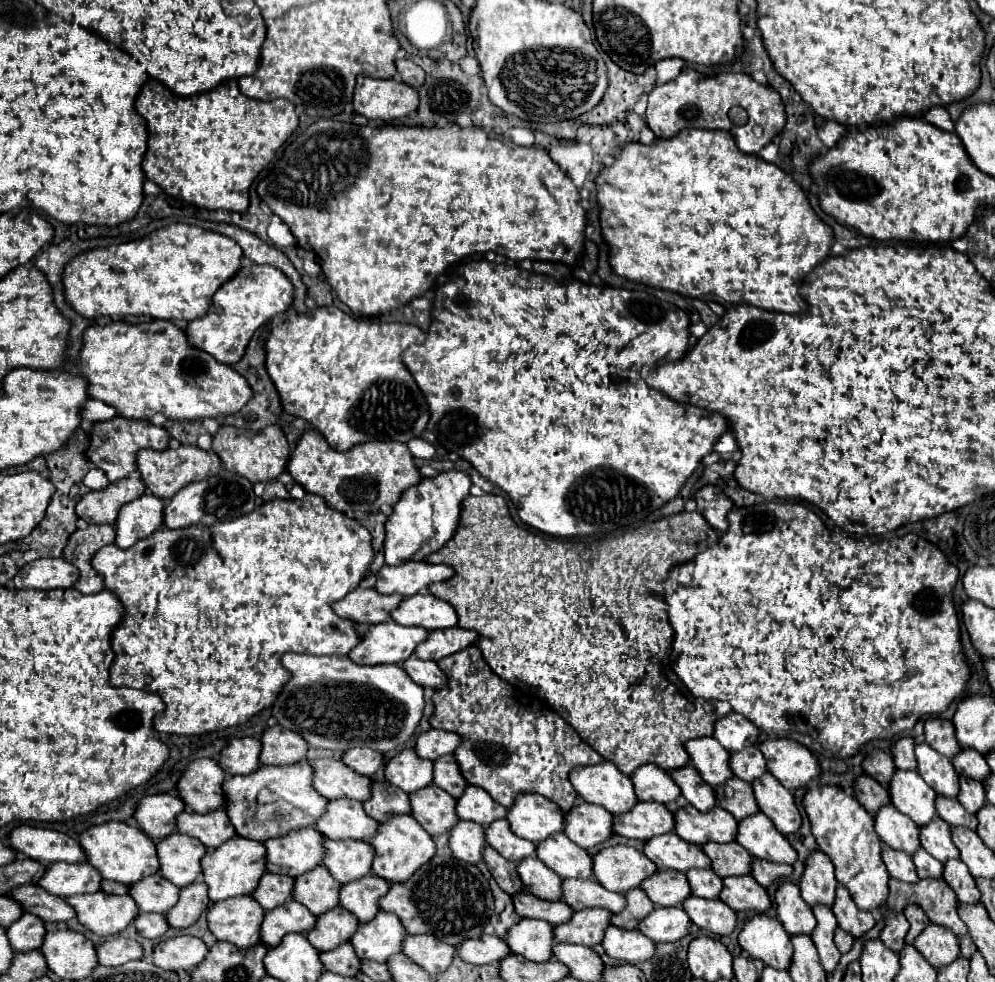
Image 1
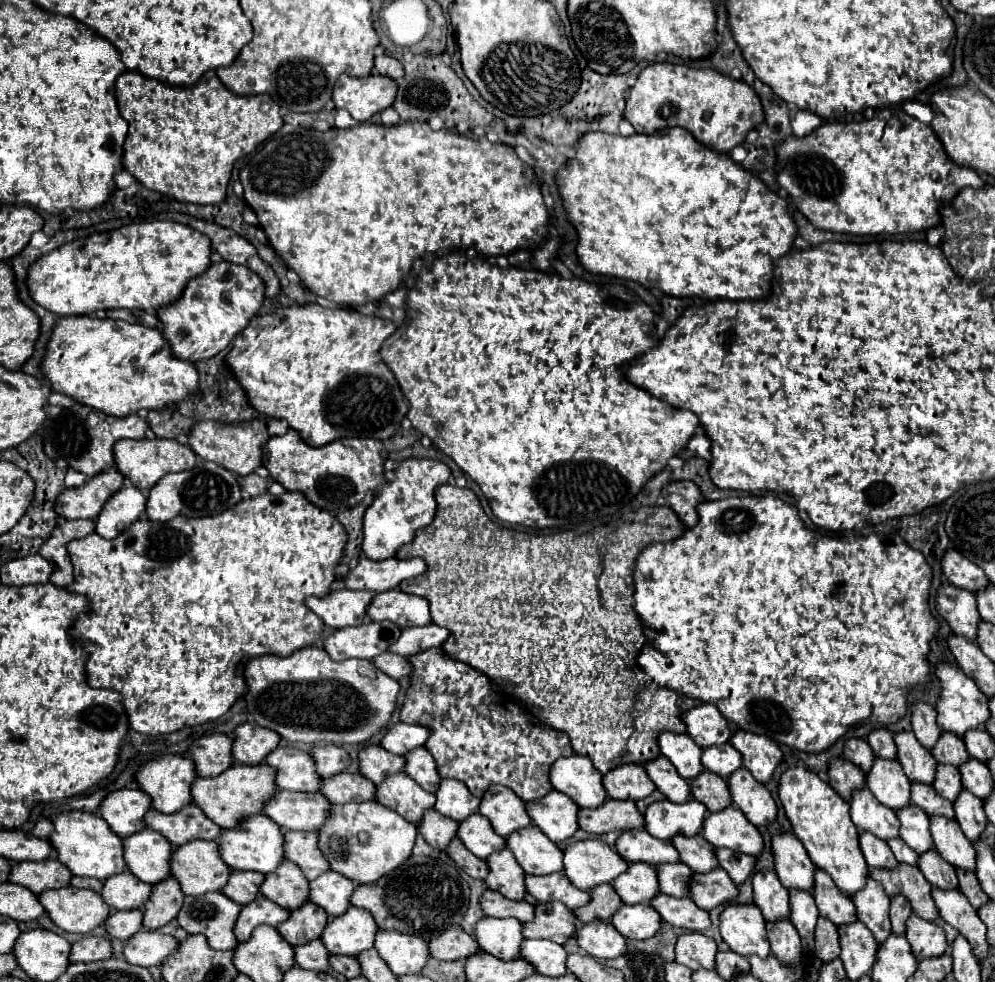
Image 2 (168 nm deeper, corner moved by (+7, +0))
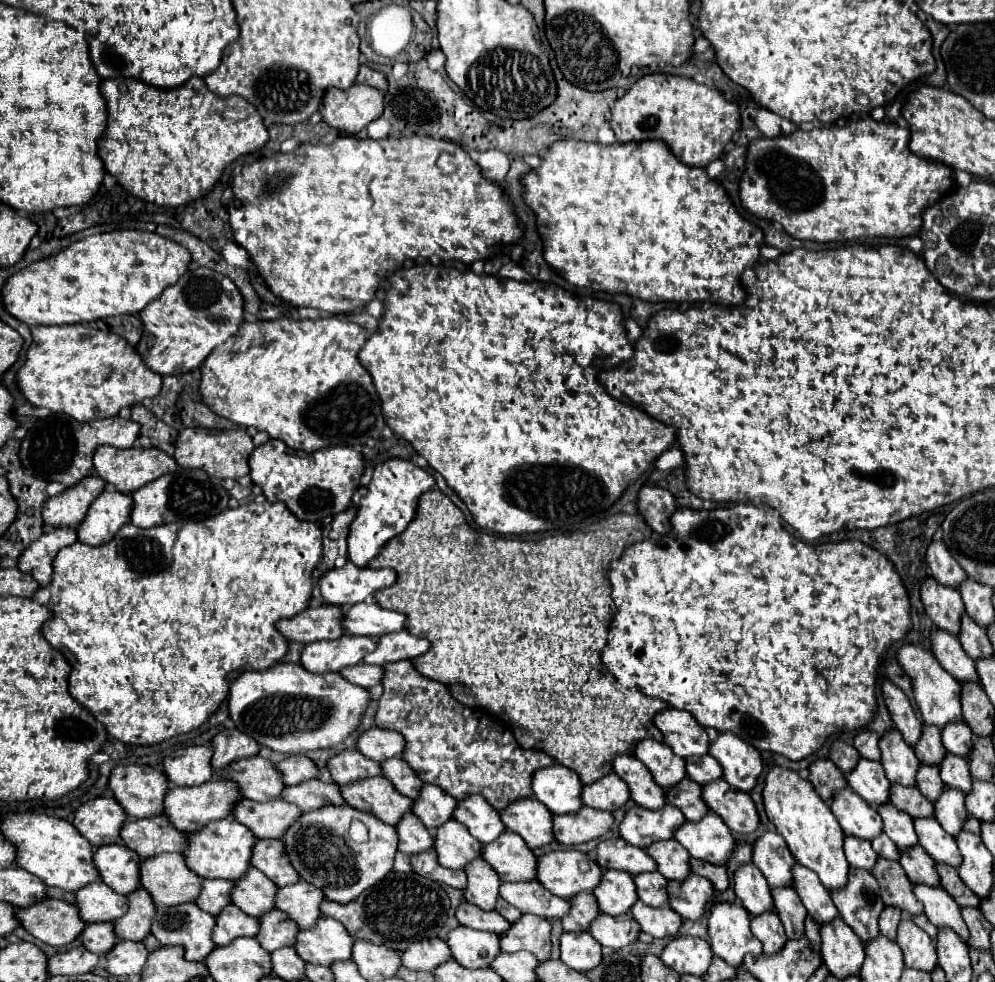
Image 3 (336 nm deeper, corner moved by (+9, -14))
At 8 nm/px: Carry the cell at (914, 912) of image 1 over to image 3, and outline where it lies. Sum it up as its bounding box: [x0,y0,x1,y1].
[879,906,901,940]

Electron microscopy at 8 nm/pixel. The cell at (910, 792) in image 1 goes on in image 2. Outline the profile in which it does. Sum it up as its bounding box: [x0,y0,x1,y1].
[865,758,911,810]

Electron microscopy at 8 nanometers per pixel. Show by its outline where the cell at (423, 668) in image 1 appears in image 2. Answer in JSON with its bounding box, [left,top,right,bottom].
[371,652,411,680]

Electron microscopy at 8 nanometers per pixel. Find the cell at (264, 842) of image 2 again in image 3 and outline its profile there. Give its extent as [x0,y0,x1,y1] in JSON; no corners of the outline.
[183,818,257,882]

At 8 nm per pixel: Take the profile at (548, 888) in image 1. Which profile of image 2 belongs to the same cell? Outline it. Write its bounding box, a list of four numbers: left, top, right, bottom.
[485,850,525,900]

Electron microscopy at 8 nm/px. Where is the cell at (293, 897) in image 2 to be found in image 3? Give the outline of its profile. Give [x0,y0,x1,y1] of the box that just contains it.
[231,868,279,918]

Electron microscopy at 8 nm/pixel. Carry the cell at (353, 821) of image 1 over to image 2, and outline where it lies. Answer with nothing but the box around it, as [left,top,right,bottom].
[265,790,329,832]

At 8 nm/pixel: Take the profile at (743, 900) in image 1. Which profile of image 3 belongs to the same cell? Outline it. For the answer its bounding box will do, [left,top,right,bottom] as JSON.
[667,874,715,920]

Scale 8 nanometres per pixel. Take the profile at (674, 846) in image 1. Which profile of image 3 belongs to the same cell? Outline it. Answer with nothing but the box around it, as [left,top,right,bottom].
[597,838,657,876]

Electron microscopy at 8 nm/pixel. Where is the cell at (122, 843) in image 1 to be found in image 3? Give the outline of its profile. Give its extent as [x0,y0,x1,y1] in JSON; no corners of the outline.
[1,814,101,892]

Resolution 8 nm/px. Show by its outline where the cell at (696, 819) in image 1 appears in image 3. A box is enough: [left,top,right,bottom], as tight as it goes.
[619,804,685,850]

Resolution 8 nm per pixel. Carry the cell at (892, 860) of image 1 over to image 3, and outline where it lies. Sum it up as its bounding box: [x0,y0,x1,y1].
[845,836,879,872]

